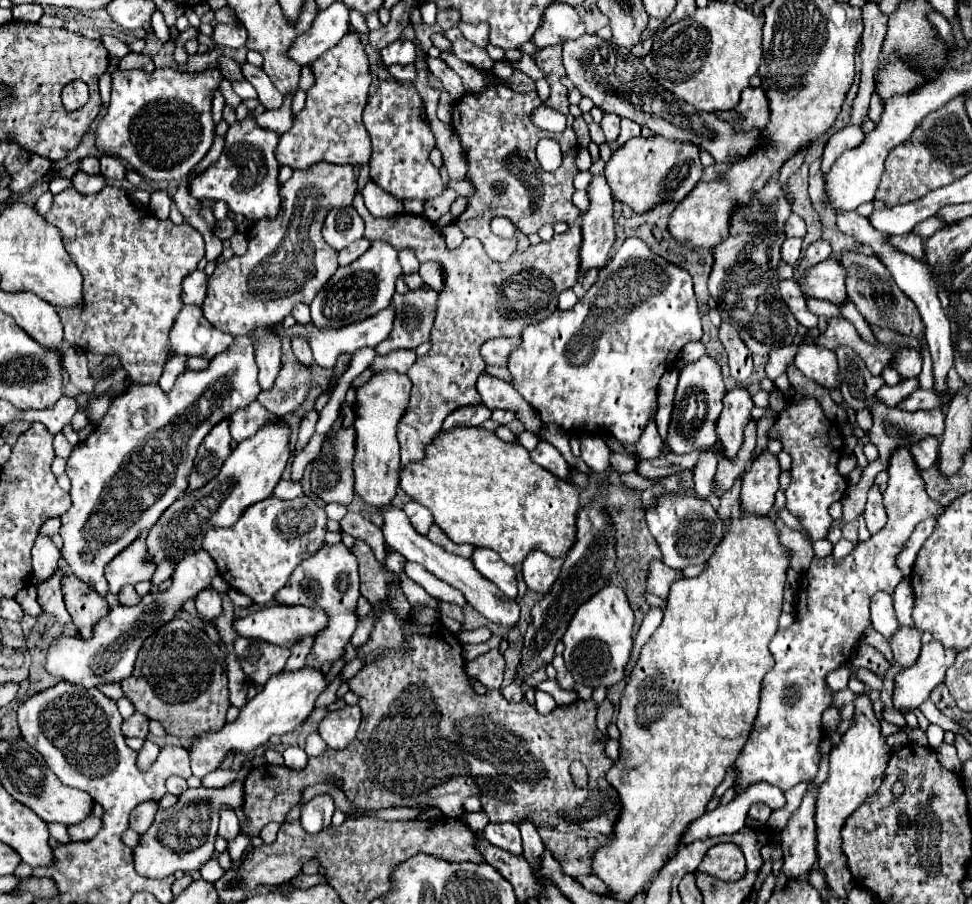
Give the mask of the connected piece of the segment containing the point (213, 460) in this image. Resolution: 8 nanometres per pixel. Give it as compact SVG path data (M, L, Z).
M224 418L224 422L218 422L208 432L204 442L200 444L196 464L194 464L192 474L190 474L190 486L188 486L190 490L202 488L206 482L210 482L220 472L224 460L232 452L230 442L232 442L230 422L228 422L228 418Z

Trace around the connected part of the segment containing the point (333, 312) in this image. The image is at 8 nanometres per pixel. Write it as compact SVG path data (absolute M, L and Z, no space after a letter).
M372 242L370 248L356 262L338 268L332 280L324 286L324 290L316 294L316 298L310 304L312 324L320 328L340 328L352 322L362 322L378 310L388 308L394 296L394 284L400 278L400 274L402 270L398 262L398 252L392 246L388 246L388 242Z

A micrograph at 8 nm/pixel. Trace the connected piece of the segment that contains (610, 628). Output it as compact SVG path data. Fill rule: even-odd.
M606 584L604 590L598 590L576 614L572 616L568 630L562 638L564 642L564 662L572 672L576 682L586 686L612 686L624 678L626 662L630 660L632 650L632 624L634 614L626 600L624 590L614 584Z

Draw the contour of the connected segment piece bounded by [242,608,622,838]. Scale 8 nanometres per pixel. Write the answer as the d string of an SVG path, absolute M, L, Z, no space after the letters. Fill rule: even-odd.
M386 608L382 612L382 616L376 620L376 626L370 634L370 640L364 644L364 648L360 650L358 656L368 656L372 654L374 650L378 648L388 648L386 650L386 656L364 666L362 672L358 672L350 682L350 690L356 692L360 696L360 710L362 710L362 724L360 724L360 730L356 734L356 738L344 748L344 750L332 750L332 748L326 748L324 754L316 756L316 758L310 758L306 768L302 770L292 770L288 766L272 766L272 764L262 764L258 768L252 768L250 774L246 776L244 780L244 804L242 804L242 810L246 814L246 822L242 824L242 834L250 836L250 838L256 838L262 830L262 826L266 826L268 822L284 822L286 814L300 804L302 800L302 792L304 788L312 786L312 784L326 784L326 780L332 780L340 786L340 790L346 794L346 798L360 810L378 810L378 808L396 808L396 806L422 806L422 804L432 804L436 808L442 810L444 816L448 818L460 818L462 816L462 802L468 798L468 796L478 796L482 800L482 810L488 814L490 822L518 822L522 820L524 816L530 816L530 820L538 826L538 828L554 828L554 830L560 830L560 832L578 832L578 830L586 830L586 832L600 832L604 836L612 836L614 834L614 826L616 826L616 820L620 816L620 810L622 810L622 802L620 802L620 796L618 792L606 782L606 772L610 770L610 766L616 764L616 760L608 758L604 748L606 748L606 736L598 730L596 726L596 702L594 700L576 700L574 704L570 706L558 706L554 708L550 714L542 716L538 714L538 710L535 706L535 690L530 689L525 694L525 699L520 704L510 704L504 700L502 692L496 690L496 692L488 692L484 696L478 696L470 684L468 684L468 676L466 676L466 670L464 670L464 658L462 658L462 644L458 642L458 638L448 630L444 628L440 622L432 624L432 626L420 626L416 622L402 622L398 616L392 614L390 608ZM398 646L406 646L406 650L398 650ZM574 760L580 760L586 770L588 770L588 788L578 788L574 782L572 782L572 776L570 776L570 764Z

